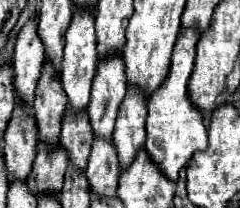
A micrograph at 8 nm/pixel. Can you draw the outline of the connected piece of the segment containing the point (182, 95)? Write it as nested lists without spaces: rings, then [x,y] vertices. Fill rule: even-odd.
[[[182,27],[178,41],[174,45],[170,73],[162,81],[162,87],[158,87],[154,93],[150,93],[148,99],[148,121],[146,121],[146,149],[154,163],[160,165],[160,169],[172,179],[178,181],[178,171],[186,167],[190,157],[196,151],[202,151],[208,147],[208,131],[204,125],[202,111],[190,101],[188,97],[188,79],[194,67],[194,55],[196,55],[196,43],[200,39],[198,29],[194,27]]]

